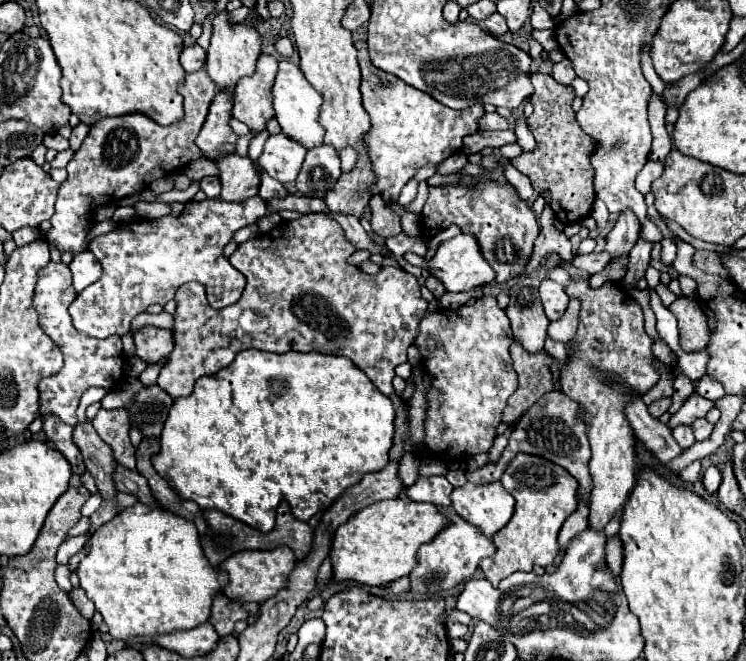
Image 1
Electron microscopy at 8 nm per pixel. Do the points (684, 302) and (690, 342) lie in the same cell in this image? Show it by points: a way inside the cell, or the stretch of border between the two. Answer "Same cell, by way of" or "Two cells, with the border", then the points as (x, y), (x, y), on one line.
Same cell, by way of (682, 314)

